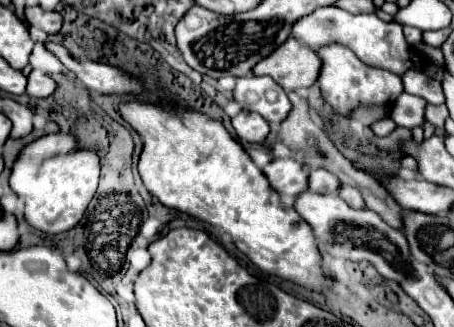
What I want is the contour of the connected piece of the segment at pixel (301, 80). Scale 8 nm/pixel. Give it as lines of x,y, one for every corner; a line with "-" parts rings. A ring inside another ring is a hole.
289,37
271,57
265,57
255,65
255,75
269,75
285,91
295,91
301,87
311,87
319,79
321,61
317,51

